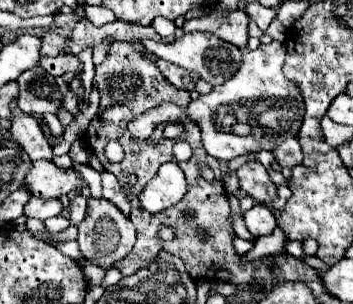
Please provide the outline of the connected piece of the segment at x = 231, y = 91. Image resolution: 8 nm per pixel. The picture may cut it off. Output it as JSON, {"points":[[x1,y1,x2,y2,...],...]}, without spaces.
{"points":[[278,41,260,45,256,51,246,49,242,67,232,79,216,85,208,95,190,101,182,115,198,123,208,155,220,161,230,161,248,153,258,155,262,149,274,151,284,139,298,137,304,111,302,95,298,87,284,77,282,65,284,45]]}

